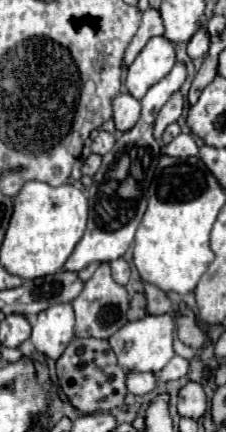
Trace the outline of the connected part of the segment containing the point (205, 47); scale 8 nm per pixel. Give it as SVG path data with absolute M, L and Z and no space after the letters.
M199 19L199 27L187 43L187 53L191 59L203 57L209 51L209 33L203 29L203 19Z

